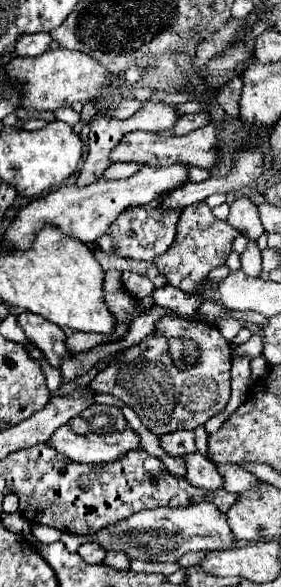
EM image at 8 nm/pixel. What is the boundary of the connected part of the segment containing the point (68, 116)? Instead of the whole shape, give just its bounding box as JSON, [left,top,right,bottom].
[53,108,79,126]

